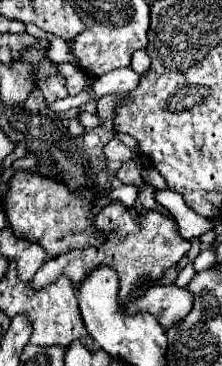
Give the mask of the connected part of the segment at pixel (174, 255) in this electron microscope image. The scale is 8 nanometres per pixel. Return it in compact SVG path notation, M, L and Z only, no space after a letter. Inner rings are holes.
M110 201L96 215L94 225L100 231L108 233L104 245L88 247L88 249L80 249L80 251L68 251L64 255L58 255L56 259L46 261L34 275L32 287L46 287L52 281L56 281L60 275L66 275L72 283L80 283L80 279L84 279L94 267L104 263L104 265L112 265L118 271L120 299L126 301L130 297L132 285L136 283L138 277L144 277L144 275L150 275L150 279L162 277L164 271L168 271L172 265L176 265L192 247L192 243L180 235L178 223L172 215L162 215L160 211L154 211L154 209L136 211L136 207L126 207L120 201ZM108 221L114 231L108 231Z

